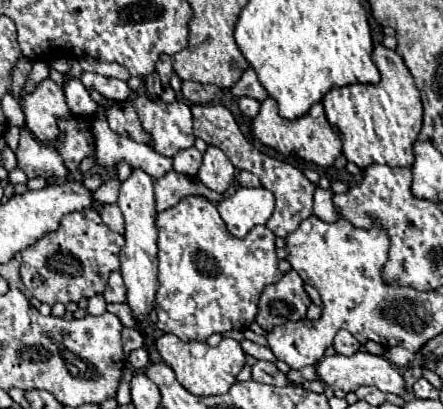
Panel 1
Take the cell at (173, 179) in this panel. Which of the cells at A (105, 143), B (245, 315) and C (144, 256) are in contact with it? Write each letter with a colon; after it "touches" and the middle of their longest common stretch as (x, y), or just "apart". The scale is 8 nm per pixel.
A: touches (163, 174)
B: touches (184, 197)
C: touches (154, 195)

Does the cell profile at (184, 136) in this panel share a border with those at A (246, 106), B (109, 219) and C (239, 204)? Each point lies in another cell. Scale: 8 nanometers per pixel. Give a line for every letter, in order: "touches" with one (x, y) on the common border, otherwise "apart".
A: apart
B: apart
C: apart

